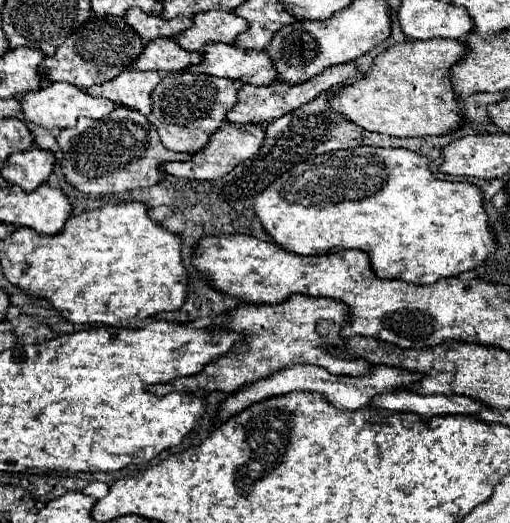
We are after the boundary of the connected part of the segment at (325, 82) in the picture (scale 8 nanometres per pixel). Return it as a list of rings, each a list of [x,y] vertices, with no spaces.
[[[345,63],[345,65],[337,65],[337,67],[329,67],[325,71],[321,71],[319,75],[315,75],[311,81],[305,81],[301,85],[285,85],[285,83],[273,83],[273,85],[263,85],[263,87],[253,87],[253,85],[243,85],[243,89],[237,91],[237,105],[225,115],[229,123],[239,123],[239,125],[247,125],[247,123],[261,123],[267,125],[273,119],[291,113],[293,109],[305,105],[307,101],[313,101],[313,97],[317,97],[319,93],[331,89],[333,85],[345,83],[349,79],[353,79],[357,73],[353,63]]]

